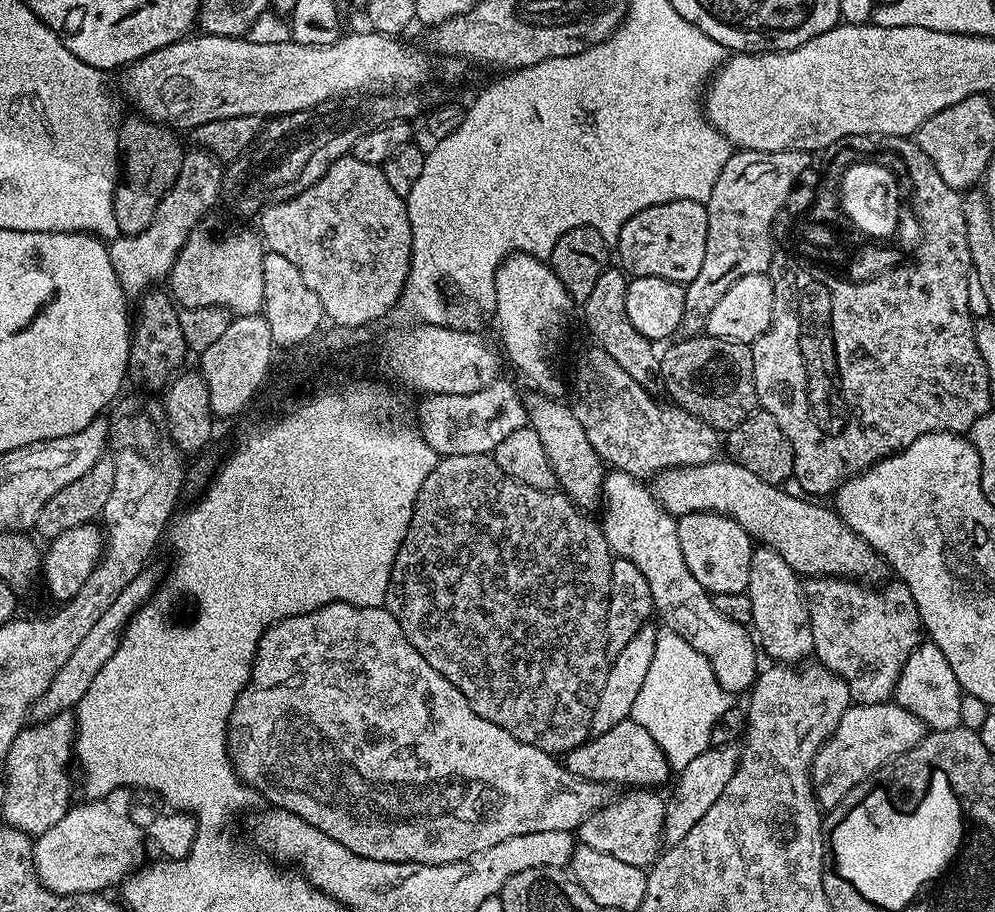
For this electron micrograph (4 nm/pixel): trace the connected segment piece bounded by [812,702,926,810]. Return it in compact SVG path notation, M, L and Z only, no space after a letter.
M895 702L883 704L853 703L842 714L834 734L820 748L812 764L812 790L821 809L836 807L854 786L868 780L885 764L906 754L926 735L926 726L910 710Z

